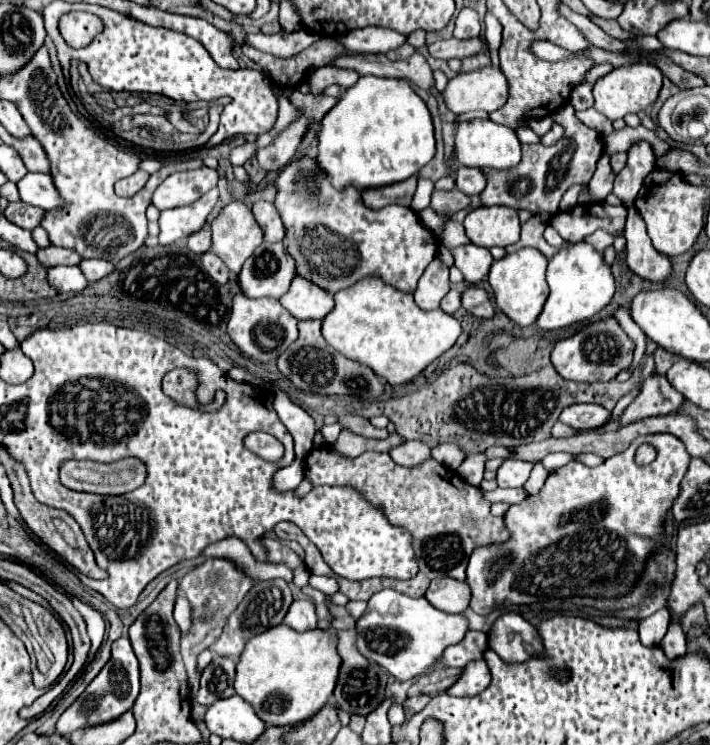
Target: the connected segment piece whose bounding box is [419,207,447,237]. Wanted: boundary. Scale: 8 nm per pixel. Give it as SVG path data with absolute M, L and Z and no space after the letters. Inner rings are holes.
M427 207L427 209L423 209L423 211L419 213L419 219L421 219L421 223L423 223L427 229L431 229L437 237L441 237L441 231L443 231L443 225L445 225L447 217L441 217L441 215L437 215L435 211L431 211L431 209Z

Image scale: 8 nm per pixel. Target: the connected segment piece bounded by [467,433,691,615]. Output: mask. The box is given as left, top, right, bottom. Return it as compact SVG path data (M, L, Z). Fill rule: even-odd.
M643 435L637 437L631 447L611 459L605 459L597 467L571 461L559 469L559 477L547 477L543 489L535 497L527 497L519 505L511 505L505 513L505 525L511 539L503 545L479 547L471 555L467 567L467 583L471 587L471 609L479 615L503 605L531 605L557 593L559 597L587 595L599 599L615 599L627 595L641 573L649 557L665 545L665 519L675 497L679 495L679 483L687 473L691 457L685 445L673 435ZM649 443L657 451L657 459L651 465L635 463L635 449Z

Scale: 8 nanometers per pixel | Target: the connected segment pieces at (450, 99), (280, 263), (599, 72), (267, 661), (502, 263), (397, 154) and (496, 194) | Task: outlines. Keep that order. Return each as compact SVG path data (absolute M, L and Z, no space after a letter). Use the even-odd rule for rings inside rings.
M487 65L479 67L475 71L463 71L457 73L455 79L449 81L443 97L447 107L455 113L467 113L467 111L497 111L505 105L509 93L507 79L501 69Z
M265 241L245 261L239 273L239 287L247 297L279 299L287 293L295 275L295 259L291 259L283 243Z
M608 63L596 65L586 73L586 79L591 85L594 85L600 77L606 75L613 69L614 67Z
M281 623L247 641L237 663L235 691L267 725L293 725L317 713L333 695L341 657L333 631L313 629L297 633Z
M527 247L527 249L515 251L515 253L509 253L503 259L493 261L493 265L491 265L489 283L493 287L495 305L497 305L497 309L501 309L509 319L513 319L521 327L535 323L543 305L545 305L545 299L549 295L549 287L545 281L547 263L549 261L543 257L543 253Z
M375 75L359 77L321 121L317 161L337 189L353 185L361 191L405 181L407 177L417 175L433 155L435 135L431 113L427 103L405 79ZM383 161L389 161L389 169Z
M571 105L557 109L553 119L565 127L565 135L555 145L523 145L523 159L517 167L505 171L483 169L487 175L487 187L481 193L483 205L505 205L511 209L527 209L531 213L557 213L559 201L571 185L587 185L591 181L595 163L603 155L603 139L575 117Z

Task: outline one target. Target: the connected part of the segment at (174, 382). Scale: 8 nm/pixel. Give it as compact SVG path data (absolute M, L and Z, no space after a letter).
M191 369L169 371L163 379L163 391L177 403L189 407L201 407L201 403L197 401L197 385L197 375Z

